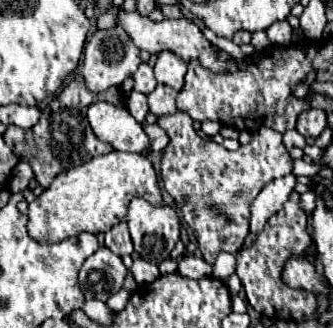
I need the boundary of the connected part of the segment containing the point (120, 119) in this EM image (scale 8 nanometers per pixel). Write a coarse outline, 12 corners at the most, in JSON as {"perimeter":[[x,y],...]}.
{"perimeter":[[93,102],[95,136],[119,152],[145,152],[149,138],[121,106]]}

